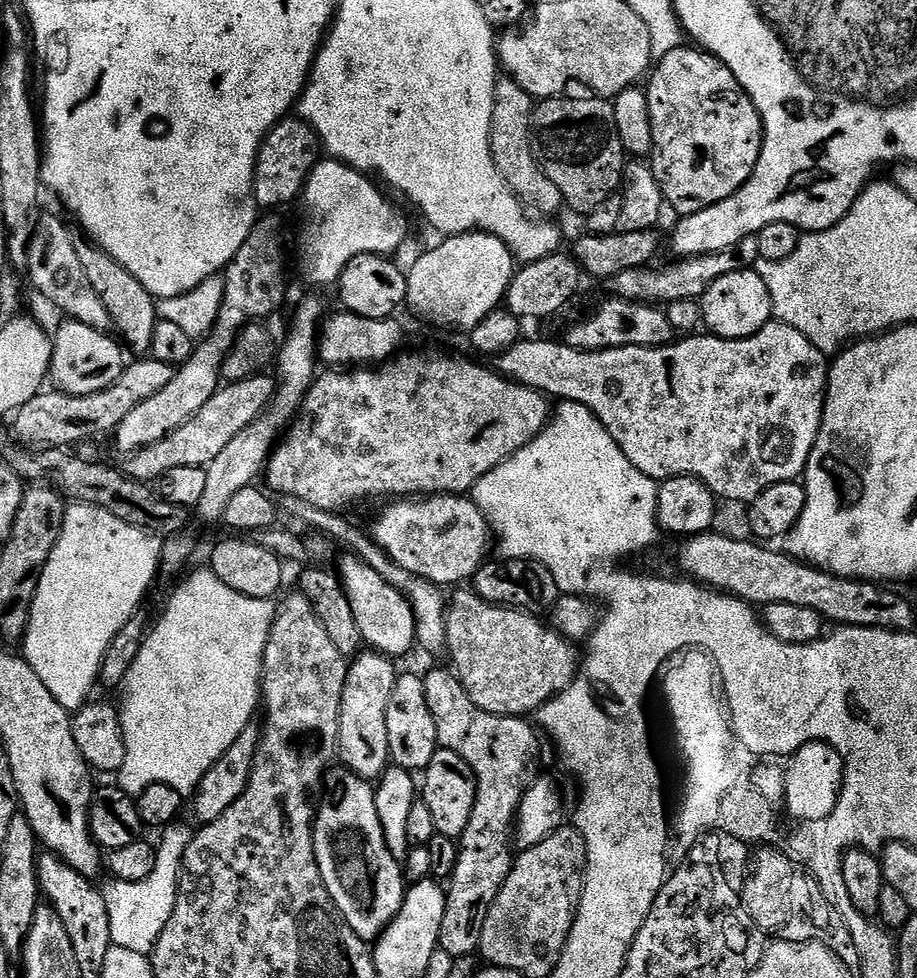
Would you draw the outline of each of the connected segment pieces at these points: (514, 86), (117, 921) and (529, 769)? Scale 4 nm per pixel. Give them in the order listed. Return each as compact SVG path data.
M510 78L497 79L494 86L494 114L490 122L490 154L494 158L494 166L498 174L508 184L508 189L516 195L520 203L529 213L540 218L552 218L559 208L565 207L562 194L550 178L540 169L536 155L532 153L532 113L534 111L534 97L518 82Z
M173 822L163 829L161 836L164 837L156 844L156 865L150 878L142 878L142 882L112 880L108 885L103 885L106 910L110 914L110 934L115 947L148 954L158 942L162 930L166 930L166 922L170 922L170 914L174 914L182 858L194 835L193 829L180 823Z
M447 667L436 668L429 676L423 677L424 685L426 686L426 702L430 706L430 714L434 714L434 726L436 727L436 743L439 747L446 750L454 750L454 754L458 754L458 758L462 758L466 762L466 766L470 766L470 770L474 770L474 778L476 779L476 801L474 802L474 814L470 814L470 826L466 826L466 830L460 837L458 837L458 847L460 853L458 854L458 862L454 866L454 874L446 882L445 898L445 914L442 919L441 934L439 941L439 951L450 954L454 958L457 956L470 956L479 949L480 938L482 936L482 926L486 922L486 914L490 910L490 906L494 902L494 898L498 898L498 890L502 890L502 886L510 870L512 869L512 861L514 859L514 825L516 822L516 814L520 811L520 803L526 794L526 790L532 785L533 780L538 775L536 763L540 760L540 740L537 729L533 727L527 719L518 716L499 716L498 714L490 714L486 710L482 710L478 706L474 706L474 702L470 698L470 694L466 694L466 690L462 686L460 677L456 675L455 671L449 670Z

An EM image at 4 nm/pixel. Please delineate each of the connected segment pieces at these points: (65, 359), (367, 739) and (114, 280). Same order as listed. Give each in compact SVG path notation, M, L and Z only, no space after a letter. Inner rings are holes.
M65 319L63 323L56 336L54 332L51 337L52 365L48 368L51 387L71 396L98 394L98 390L106 390L106 386L113 384L124 372L125 349L108 332L99 332L77 320Z
M364 650L349 663L346 680L342 686L342 706L338 714L338 760L355 776L369 782L379 781L390 764L390 742L386 734L386 706L390 706L390 694L398 669L389 657L375 650Z
M77 239L76 249L82 262L82 271L86 274L90 286L94 286L98 298L102 298L102 306L106 306L106 314L110 314L112 328L122 341L123 347L129 353L136 352L132 354L151 353L150 341L154 339L154 326L158 319L157 297L150 295L146 286L142 286L142 282L138 282L138 278L130 274L130 270L126 270L114 258L110 258L110 254L106 254L87 239Z

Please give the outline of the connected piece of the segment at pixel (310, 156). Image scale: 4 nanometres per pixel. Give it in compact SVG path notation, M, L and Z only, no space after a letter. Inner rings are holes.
M285 118L268 132L256 159L256 177L252 193L257 205L264 210L276 210L291 200L299 201L309 174L322 159L322 145L316 131L299 118Z

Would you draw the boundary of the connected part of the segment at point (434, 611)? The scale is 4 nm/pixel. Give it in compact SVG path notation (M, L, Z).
M293 496L283 497L282 512L288 516L293 516L296 520L301 520L308 528L313 528L316 532L321 532L324 536L329 536L336 543L341 544L351 555L358 557L362 562L366 562L366 566L370 566L370 570L378 570L378 574L382 574L382 578L386 578L386 582L390 582L390 586L394 586L399 592L404 594L405 599L412 607L412 614L416 619L416 644L424 647L428 652L443 653L448 646L446 638L446 622L448 621L448 605L449 601L444 600L445 589L439 584L432 584L429 580L418 578L414 574L410 574L406 570L402 570L402 566L398 566L392 559L372 541L371 535L367 531L362 532L356 525L351 524L347 520L347 515L339 512L327 512L326 510L318 510L318 506L310 506L310 502L302 502L302 498L294 498Z

